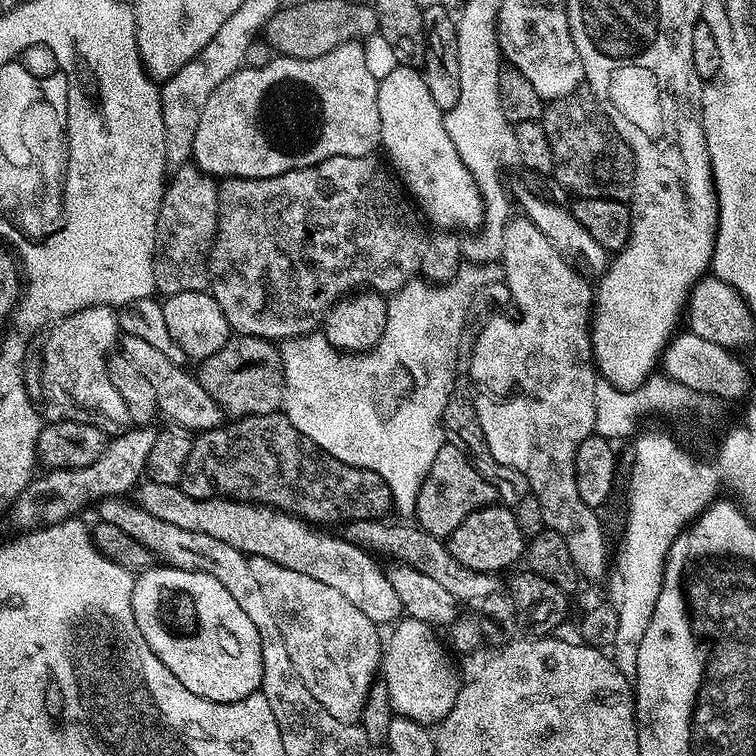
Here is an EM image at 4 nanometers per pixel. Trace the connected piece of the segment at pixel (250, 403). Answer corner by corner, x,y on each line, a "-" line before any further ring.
229,335
228,341
218,350
218,354
210,354
210,358
199,361
198,379
202,390
214,398
229,417
261,416
277,411
284,402
284,362
282,352
271,340
263,340
257,336

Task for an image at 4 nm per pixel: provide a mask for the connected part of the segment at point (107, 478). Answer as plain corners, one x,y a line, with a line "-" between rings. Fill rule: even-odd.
134,426
116,436
90,466
49,469
43,473
44,476
42,474
33,479
10,510
10,517
18,528
34,530
56,524
80,513
78,511
88,505
90,500
96,502
108,496
125,495
126,490
132,486
134,488
147,471
150,449
154,446
157,431
148,426

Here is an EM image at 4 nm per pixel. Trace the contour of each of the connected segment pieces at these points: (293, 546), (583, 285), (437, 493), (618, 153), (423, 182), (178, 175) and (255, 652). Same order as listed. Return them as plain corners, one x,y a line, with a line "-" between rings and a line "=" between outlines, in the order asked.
151,482
141,483
139,490
138,503
146,514
154,514
154,518
162,518
162,522
170,522
170,526
210,534
210,538
218,538
218,542
226,542
226,546
234,546
234,550
247,557
270,558
270,562
278,566
318,578
318,582
326,582
326,586
354,602
354,606
358,606
358,610
362,610
362,614
377,626
388,626
401,619
400,599
394,586
390,586
387,571
376,565
378,560
373,553
365,552
345,540
343,535
331,536
328,533
331,531
321,530
291,512
281,512
266,504
245,502
239,498
195,500
177,485
=
526,218
513,219
508,224
503,232
502,247
500,255
504,262
505,269
512,268
512,276
519,286
522,288
521,303
519,306
524,308
523,312
518,314
516,320
507,320
504,316
496,316
480,333
476,336
476,341
473,342
472,348
478,352
484,348
484,356
480,356
476,360
476,373
473,374
471,383
476,385
481,383
483,385
491,385
494,389
506,389
512,385
513,382
518,382
523,385
523,389
527,389
532,396
538,399
538,411
541,412
540,421
542,422
542,430
538,433
538,452
535,453
535,461
531,463
531,467
526,473
528,477
528,487
531,495
538,498
538,502
542,502
542,514
544,515
545,525
551,531
562,534
562,538
566,538
566,546
570,546
570,558
574,558
576,563
577,573
581,577
584,576
588,580
600,580
604,576
604,571
610,568
610,556
608,560
608,540
604,537
604,528
600,525
597,509
586,506
586,502
582,502
582,498
578,498
578,482
574,482
574,458
578,454
578,446
582,446
582,442
587,436
593,435
593,428
595,426
595,408
596,408
596,383
598,381
598,371
592,358
592,334
590,331
590,321
592,318
592,309
594,307
594,288
593,285
588,285
574,269
571,268
569,257
564,253
559,252
554,245
546,238
546,234
542,230
538,230
538,226
534,226
=
445,442
438,450
426,478
420,484
414,519
415,523
431,536
447,538
471,512
497,503
495,484
485,473
483,476
468,459
470,456
465,449
=
577,90
545,107
542,123
554,158
554,177
576,196
631,201
636,178
636,160
630,146
612,125
599,100
=
392,66
385,76
379,77
380,142
383,151
388,151
391,167
402,181
407,195
419,209
428,209
433,226
452,230
455,224
483,225
483,198
446,132
444,115
438,106
434,106
434,98
430,98
430,90
421,71
=
189,162
171,173
158,210
156,227
156,292
173,296
179,292
202,292
209,287
208,258
216,236
218,191
213,177
=
153,566
136,576
134,622
158,658
186,686
210,702
238,702
260,691
262,638
230,590
205,572

